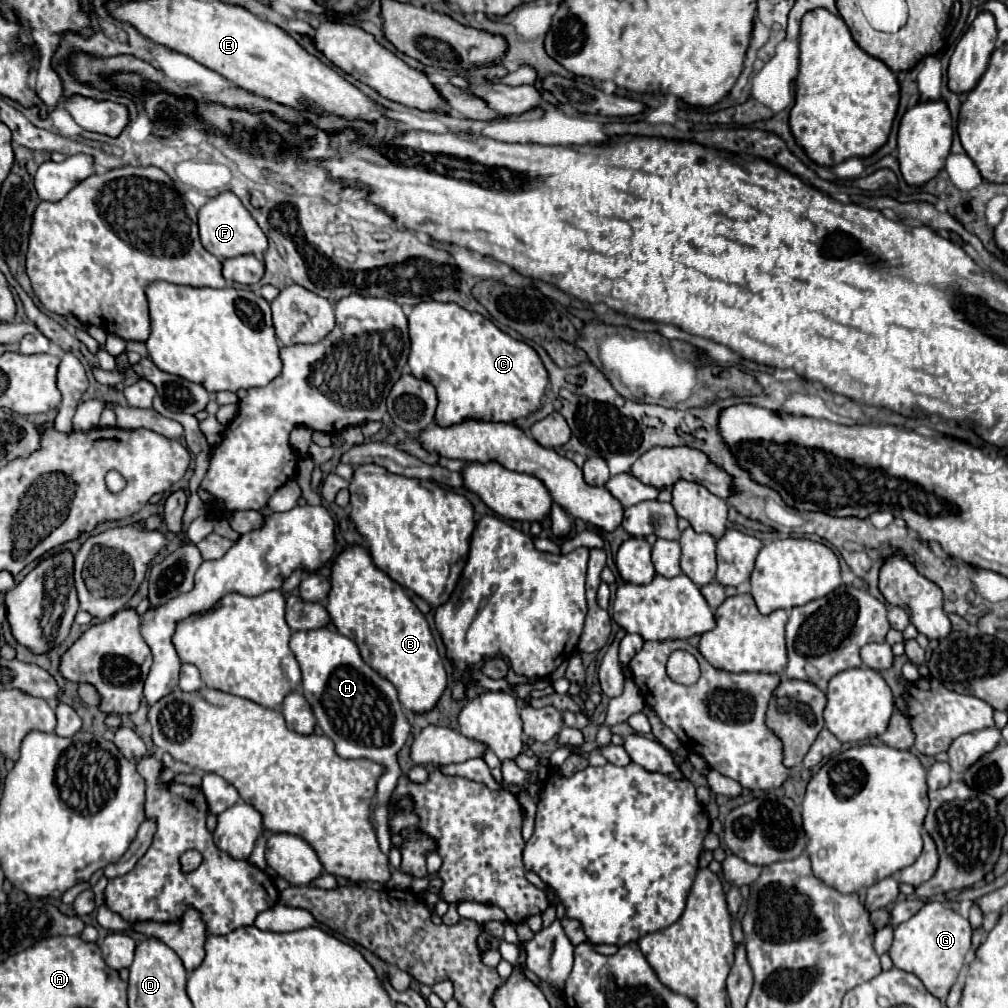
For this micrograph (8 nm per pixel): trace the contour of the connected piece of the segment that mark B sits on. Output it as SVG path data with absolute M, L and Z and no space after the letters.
M355 544L335 556L325 608L337 630L357 644L361 658L397 688L407 710L427 712L435 706L447 686L447 674L429 624L407 592L373 564L363 546Z

